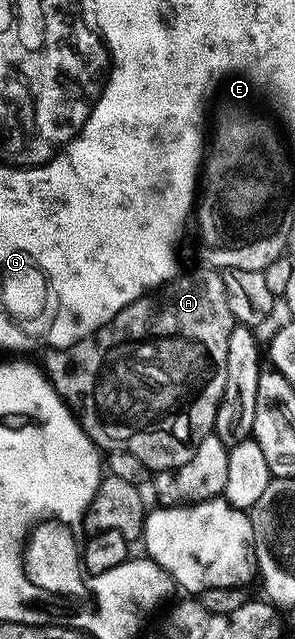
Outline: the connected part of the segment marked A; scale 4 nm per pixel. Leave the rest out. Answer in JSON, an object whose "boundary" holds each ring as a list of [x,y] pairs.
{"boundary":[[[195,267],[192,273],[180,272],[167,284],[129,303],[129,307],[113,315],[113,319],[109,319],[105,327],[93,331],[93,335],[85,335],[85,339],[64,349],[48,348],[44,352],[47,354],[44,355],[43,361],[41,360],[41,365],[51,381],[51,386],[61,394],[71,412],[78,419],[79,426],[85,430],[89,439],[94,445],[99,446],[100,450],[129,451],[129,455],[137,455],[137,459],[141,459],[141,463],[145,463],[149,471],[155,471],[155,469],[174,471],[180,469],[185,463],[189,463],[189,459],[193,459],[193,451],[197,451],[201,439],[212,436],[217,407],[225,391],[225,355],[229,355],[229,335],[236,324],[235,316],[229,311],[229,298],[225,296],[223,273],[218,269]]]}

